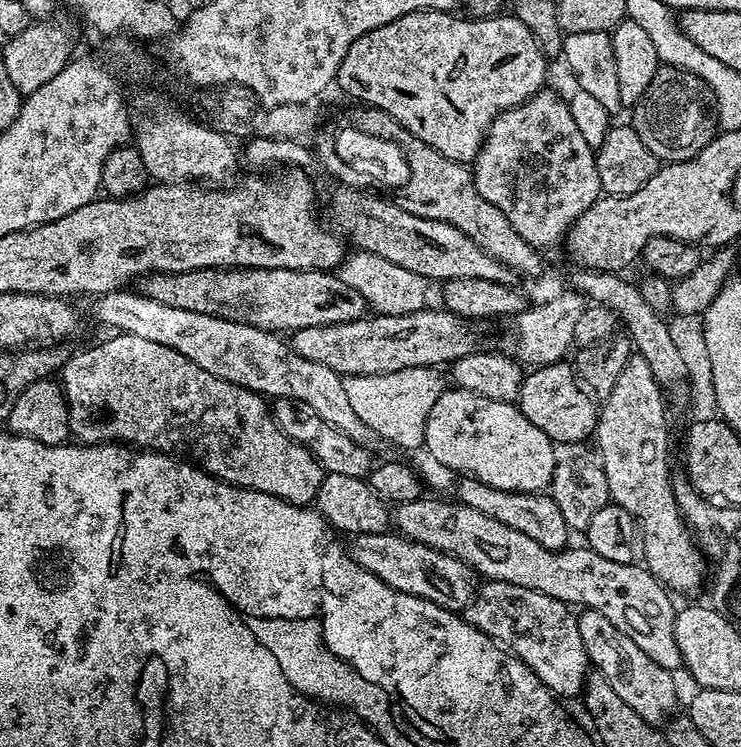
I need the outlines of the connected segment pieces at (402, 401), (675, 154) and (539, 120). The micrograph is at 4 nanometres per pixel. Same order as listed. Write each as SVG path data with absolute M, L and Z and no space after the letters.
M434 367L398 370L394 374L346 376L344 385L354 414L358 414L358 418L366 422L366 426L370 426L370 430L374 430L381 441L389 440L390 443L397 444L400 448L417 447L419 449L424 442L424 427L430 418L430 410L434 410L434 402L438 402L438 398L446 391L446 380L444 384L440 372L439 367Z
M661 65L646 93L631 109L630 126L657 161L688 161L700 153L717 135L719 120L713 91L696 74Z
M541 90L535 92L526 102L522 102L502 114L498 114L494 118L492 125L488 128L488 132L484 135L480 152L471 165L474 186L478 186L478 194L482 194L482 198L486 198L486 202L491 202L493 206L498 206L498 210L502 210L502 214L506 214L506 218L510 218L510 226L514 226L514 230L518 230L518 234L522 234L522 238L526 238L526 242L530 242L532 247L537 250L545 250L544 248L550 247L555 240L563 241L568 235L568 229L571 228L576 219L581 216L593 202L600 199L602 195L594 149L588 145L586 138L582 138L578 126L574 123L574 117L570 115L570 106L568 105L567 99L565 99L563 95L560 97L556 92L548 91L549 90Z

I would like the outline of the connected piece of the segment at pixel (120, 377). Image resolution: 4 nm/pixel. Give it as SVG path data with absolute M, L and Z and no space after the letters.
M112 334L109 340L104 340L101 344L96 344L93 348L84 348L81 352L73 351L69 355L68 361L61 366L58 373L58 383L64 389L64 397L68 403L68 430L69 433L81 444L111 444L119 442L129 446L135 446L140 450L150 452L167 452L177 458L187 458L195 462L205 472L209 472L218 480L225 480L228 484L233 484L239 488L249 488L258 490L262 494L270 494L274 498L282 498L291 504L311 505L318 494L318 486L322 486L326 475L323 466L298 442L294 442L278 426L278 422L272 416L272 409L269 401L256 392L246 390L234 382L226 382L222 378L214 378L210 370L202 370L202 366L194 366L186 354L178 354L170 346L162 346L162 342L150 342L146 338L138 338L135 334Z

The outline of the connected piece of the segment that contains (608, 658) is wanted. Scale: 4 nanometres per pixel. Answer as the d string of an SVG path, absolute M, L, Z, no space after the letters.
M593 608L583 609L576 621L591 667L610 682L614 694L618 694L618 698L622 698L622 702L632 707L646 723L663 725L676 712L676 680L672 677L675 675L669 669L658 666L658 662L649 658L639 646L634 646L634 642L630 642L618 626L610 626L610 618L598 614Z

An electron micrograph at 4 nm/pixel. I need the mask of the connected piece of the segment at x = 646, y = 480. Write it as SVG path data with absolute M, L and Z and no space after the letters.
M633 354L618 377L614 390L610 390L610 394L603 397L599 405L594 441L600 447L598 460L606 474L611 503L630 510L632 517L640 524L640 533L644 539L643 563L648 571L655 574L656 579L673 593L696 592L703 584L705 587L710 565L672 493L668 472L668 412L664 409L664 400L665 393L658 382L654 382L654 374L646 358Z

